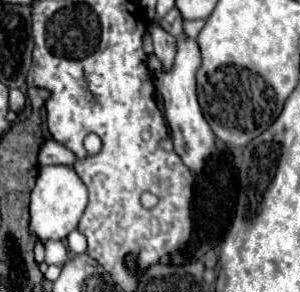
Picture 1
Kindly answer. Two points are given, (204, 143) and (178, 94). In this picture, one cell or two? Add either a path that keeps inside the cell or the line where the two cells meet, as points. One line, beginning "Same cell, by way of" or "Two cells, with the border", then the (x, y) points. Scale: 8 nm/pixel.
Same cell, by way of (205, 142), (191, 114)

